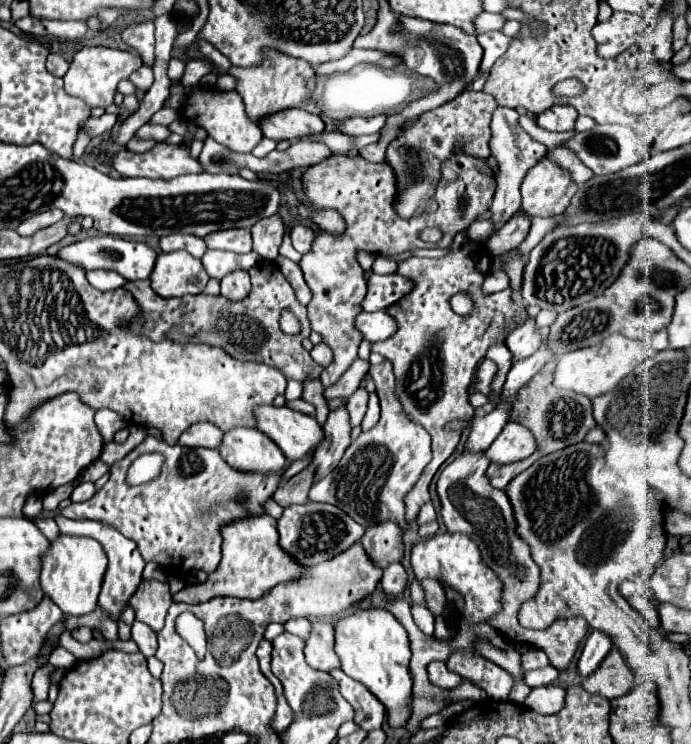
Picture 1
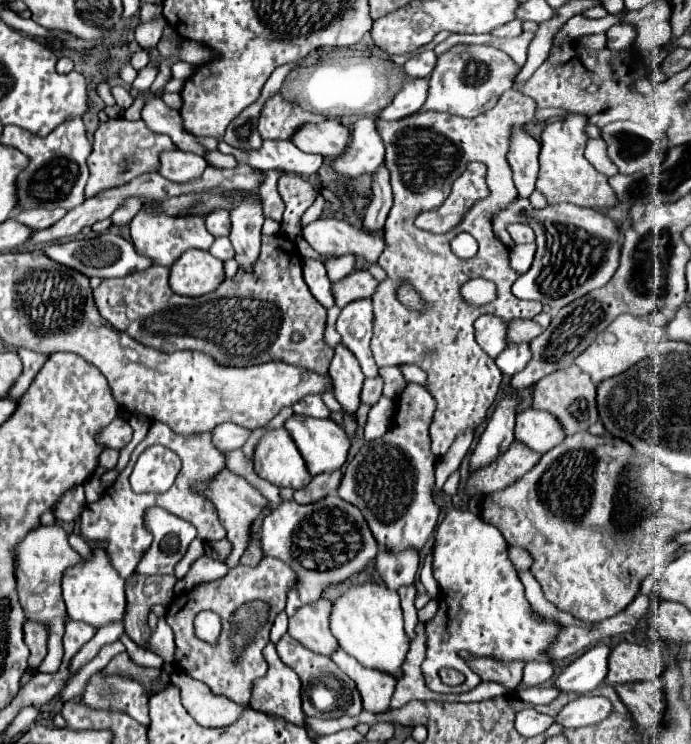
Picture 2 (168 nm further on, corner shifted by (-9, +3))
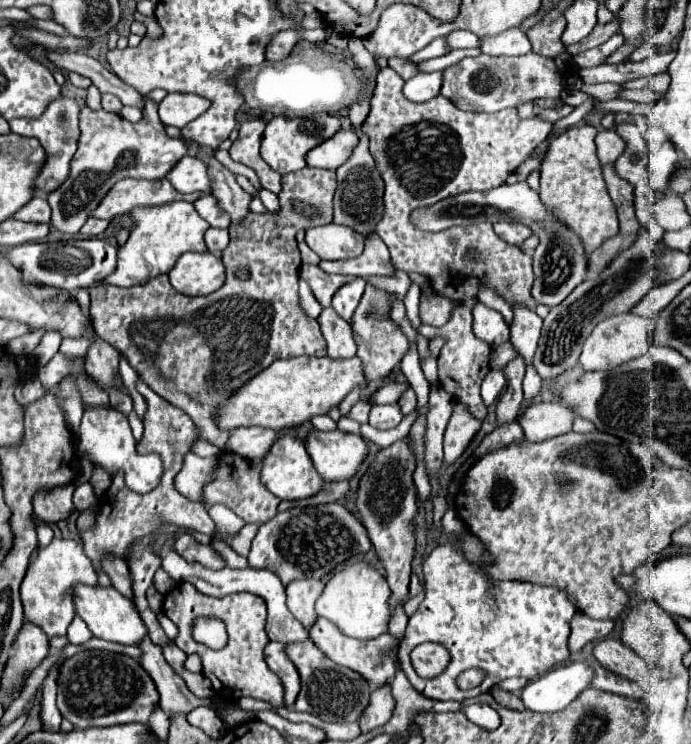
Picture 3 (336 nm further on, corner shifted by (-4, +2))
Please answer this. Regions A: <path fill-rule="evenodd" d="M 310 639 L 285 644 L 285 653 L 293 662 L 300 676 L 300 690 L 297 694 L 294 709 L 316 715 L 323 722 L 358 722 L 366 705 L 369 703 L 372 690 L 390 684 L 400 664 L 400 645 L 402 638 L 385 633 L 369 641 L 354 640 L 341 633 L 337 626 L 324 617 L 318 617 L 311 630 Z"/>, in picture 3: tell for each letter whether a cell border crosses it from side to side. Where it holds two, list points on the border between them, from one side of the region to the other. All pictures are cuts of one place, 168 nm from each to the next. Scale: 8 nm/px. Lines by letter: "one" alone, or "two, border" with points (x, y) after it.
A: two, border (309, 640), (331, 660), (356, 672), (372, 689)

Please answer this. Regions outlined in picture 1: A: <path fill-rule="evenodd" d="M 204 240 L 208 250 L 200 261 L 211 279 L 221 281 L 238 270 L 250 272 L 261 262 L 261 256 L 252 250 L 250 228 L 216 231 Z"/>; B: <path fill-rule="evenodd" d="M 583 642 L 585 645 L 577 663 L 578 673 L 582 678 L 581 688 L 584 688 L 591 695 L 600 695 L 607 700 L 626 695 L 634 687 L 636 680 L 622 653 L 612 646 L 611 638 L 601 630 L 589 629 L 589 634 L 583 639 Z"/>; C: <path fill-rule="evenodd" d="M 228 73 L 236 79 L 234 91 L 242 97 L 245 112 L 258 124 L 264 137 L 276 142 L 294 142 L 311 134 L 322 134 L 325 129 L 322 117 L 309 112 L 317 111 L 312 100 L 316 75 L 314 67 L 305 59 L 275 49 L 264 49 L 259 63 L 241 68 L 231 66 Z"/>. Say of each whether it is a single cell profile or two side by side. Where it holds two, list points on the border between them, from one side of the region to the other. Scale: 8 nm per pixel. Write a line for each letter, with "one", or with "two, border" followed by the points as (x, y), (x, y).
A: two, border (208, 250), (223, 249), (238, 253), (252, 250)
B: two, border (612, 646), (600, 661), (599, 666), (592, 673), (582, 678)
C: two, border (308, 111), (304, 108), (288, 107), (281, 109), (277, 113), (268, 114), (257, 123)

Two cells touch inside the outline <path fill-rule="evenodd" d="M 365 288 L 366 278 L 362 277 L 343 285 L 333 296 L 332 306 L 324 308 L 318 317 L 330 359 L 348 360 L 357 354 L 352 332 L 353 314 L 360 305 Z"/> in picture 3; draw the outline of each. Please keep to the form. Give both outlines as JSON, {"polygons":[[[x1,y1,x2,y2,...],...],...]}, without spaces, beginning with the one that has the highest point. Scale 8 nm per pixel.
{"polygons":[[[355,278,348,284,343,285,336,296,333,296,333,309,342,317,347,323,353,323,353,314,356,313,357,306,365,292,366,278]],[[333,306,323,309,318,322,330,359,348,360,356,356,357,348,352,324,343,320]]]}

